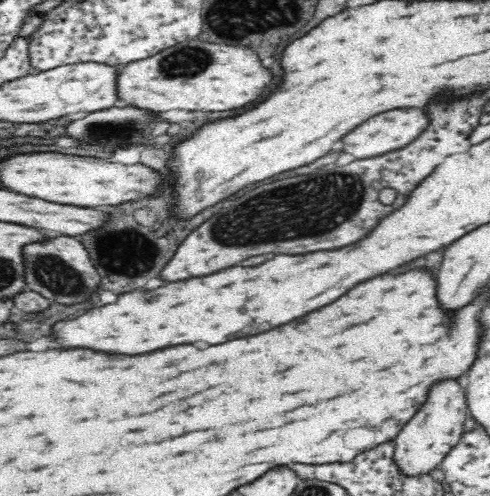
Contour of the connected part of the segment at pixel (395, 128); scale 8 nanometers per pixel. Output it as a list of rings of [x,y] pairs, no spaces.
[[[396,108],[392,112],[384,112],[380,116],[366,120],[366,124],[360,124],[358,128],[354,128],[354,132],[346,134],[344,152],[352,154],[358,160],[370,160],[372,156],[386,156],[386,152],[394,152],[416,140],[428,128],[428,124],[430,124],[428,114],[422,108]]]

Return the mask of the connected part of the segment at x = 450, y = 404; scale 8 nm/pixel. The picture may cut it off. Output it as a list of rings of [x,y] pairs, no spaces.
[[[454,380],[436,384],[430,390],[430,402],[420,408],[418,416],[414,416],[394,440],[394,466],[398,472],[406,478],[420,478],[430,476],[430,470],[434,468],[442,468],[446,456],[462,442],[466,418],[470,418],[470,410],[464,388]]]

